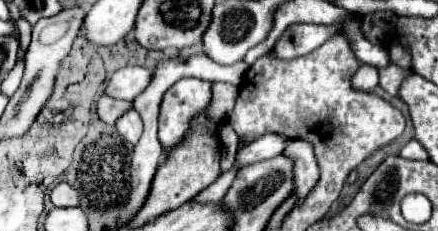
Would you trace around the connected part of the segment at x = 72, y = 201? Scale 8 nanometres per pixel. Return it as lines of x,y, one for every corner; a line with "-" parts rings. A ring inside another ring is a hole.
59,183
51,191
51,201
55,207
77,207
79,205
79,191
69,183

